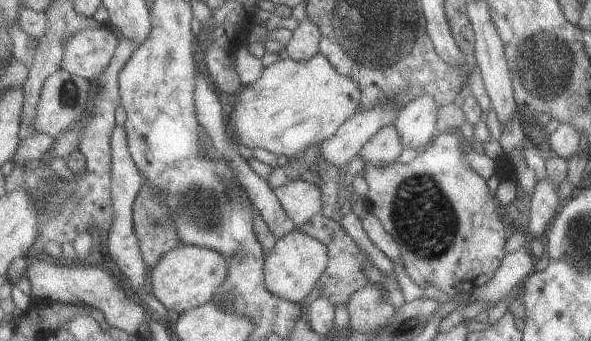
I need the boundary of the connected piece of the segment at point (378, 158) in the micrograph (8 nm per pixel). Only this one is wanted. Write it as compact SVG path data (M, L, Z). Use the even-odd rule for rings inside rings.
M390 123L383 126L359 152L359 158L366 164L383 167L396 162L403 154L403 144L399 139L397 128Z

